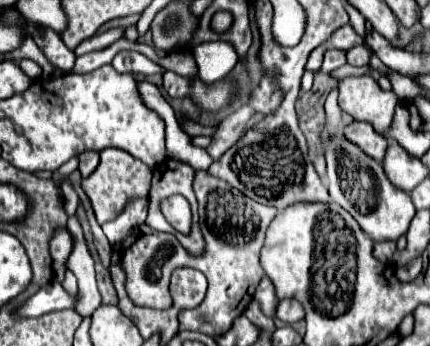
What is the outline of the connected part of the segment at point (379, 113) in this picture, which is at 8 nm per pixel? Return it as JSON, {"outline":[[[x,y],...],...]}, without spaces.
{"outline":[[[372,75],[344,77],[338,83],[340,97],[338,105],[350,113],[356,121],[368,121],[378,133],[384,133],[394,117],[396,105],[400,103],[394,91],[382,91]]]}

